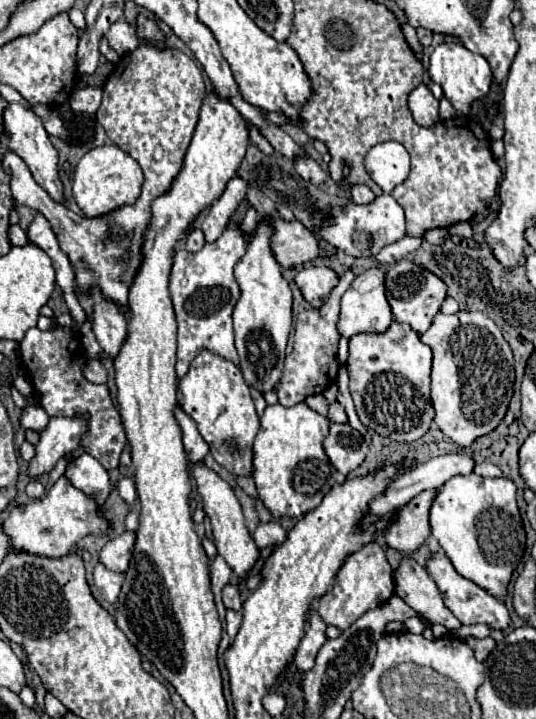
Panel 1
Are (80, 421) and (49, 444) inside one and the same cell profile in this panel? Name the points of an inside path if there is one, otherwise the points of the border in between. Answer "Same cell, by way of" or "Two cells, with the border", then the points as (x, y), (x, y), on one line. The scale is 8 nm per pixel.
Same cell, by way of (57, 426)

